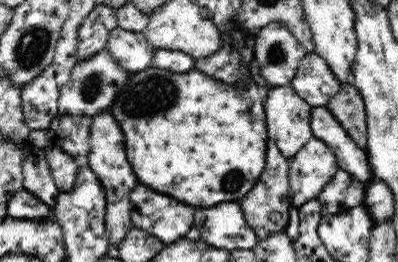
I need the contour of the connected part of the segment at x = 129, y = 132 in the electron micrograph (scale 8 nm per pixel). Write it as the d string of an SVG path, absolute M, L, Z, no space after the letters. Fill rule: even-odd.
M153 67L131 74L108 111L123 131L125 157L139 185L185 205L205 208L243 199L263 172L267 150L265 142L269 139L264 99L260 88L251 80L243 86L230 86L196 68L175 74Z

